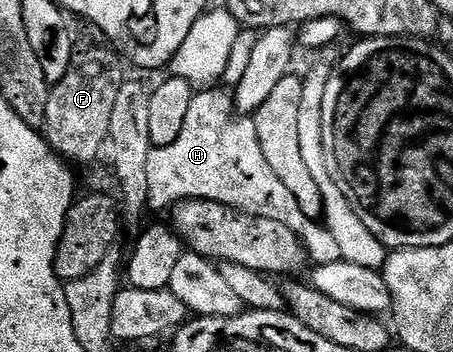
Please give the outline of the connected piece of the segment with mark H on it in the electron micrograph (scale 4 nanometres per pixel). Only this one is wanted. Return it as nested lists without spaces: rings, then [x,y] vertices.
[[[212,88],[194,93],[183,130],[173,144],[152,147],[147,158],[149,206],[154,210],[171,208],[186,198],[202,198],[231,206],[245,214],[263,216],[287,224],[291,232],[301,237],[306,255],[317,266],[342,261],[339,243],[320,221],[306,216],[295,196],[288,190],[263,157],[259,148],[259,132],[255,132],[252,117],[238,116],[233,95],[225,88]]]

